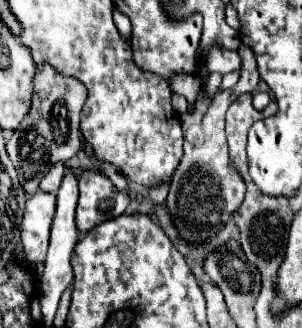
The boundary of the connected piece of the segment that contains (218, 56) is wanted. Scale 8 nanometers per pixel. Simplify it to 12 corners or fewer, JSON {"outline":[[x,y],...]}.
{"outline":[[216,46],[208,52],[206,66],[220,74],[240,70],[238,52]]}

